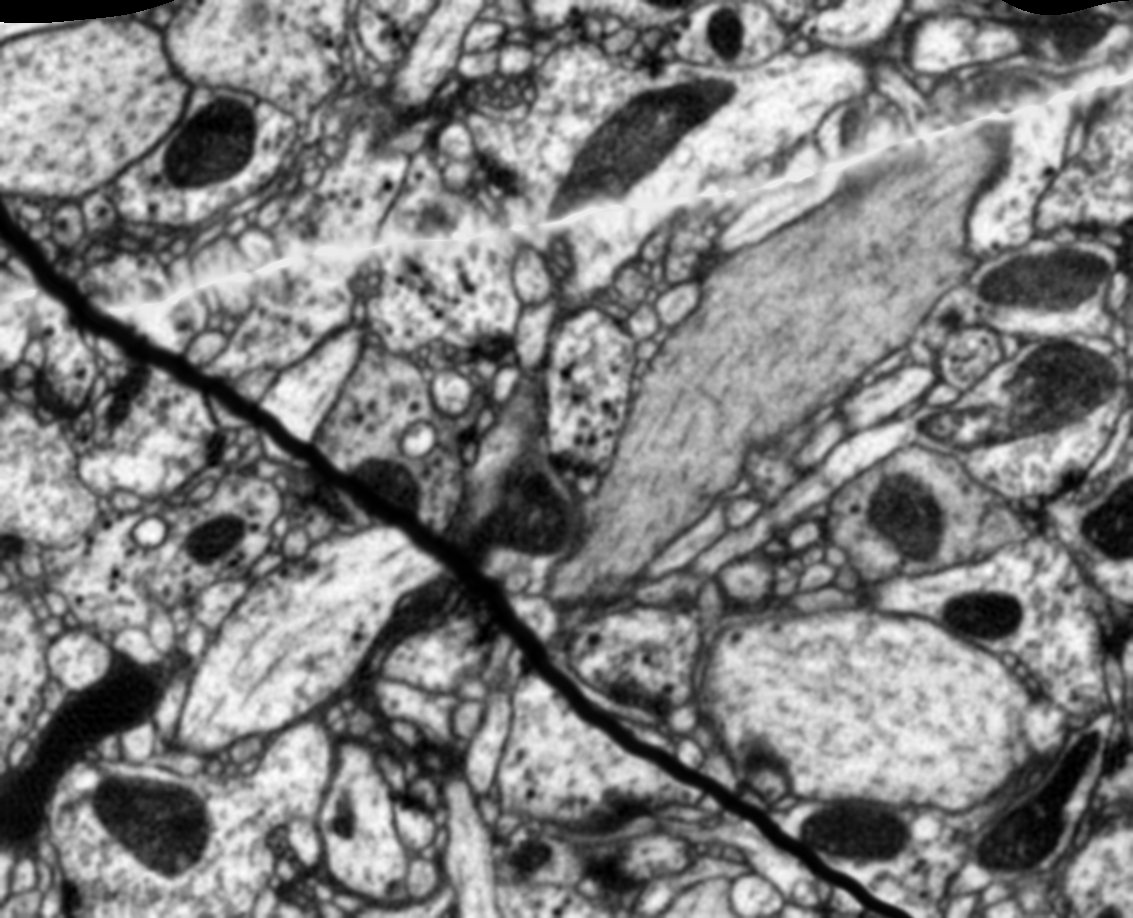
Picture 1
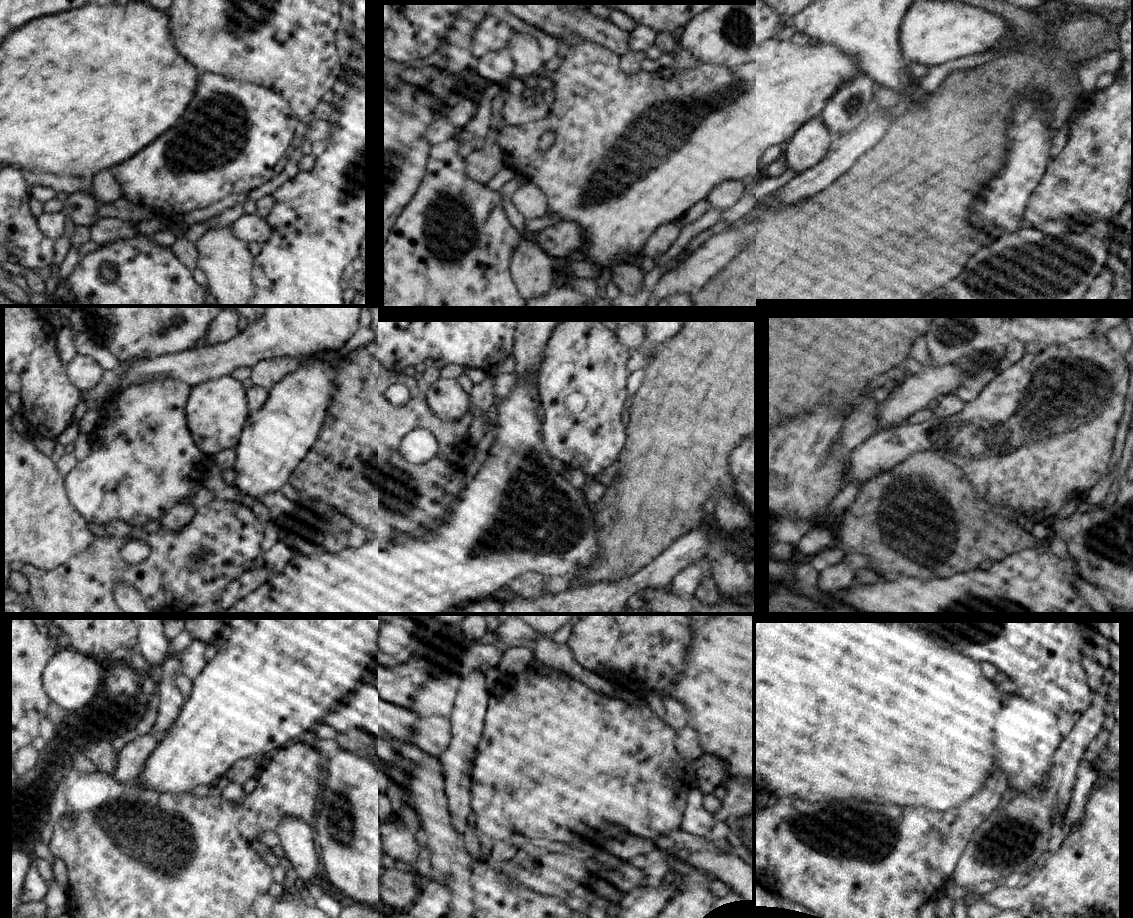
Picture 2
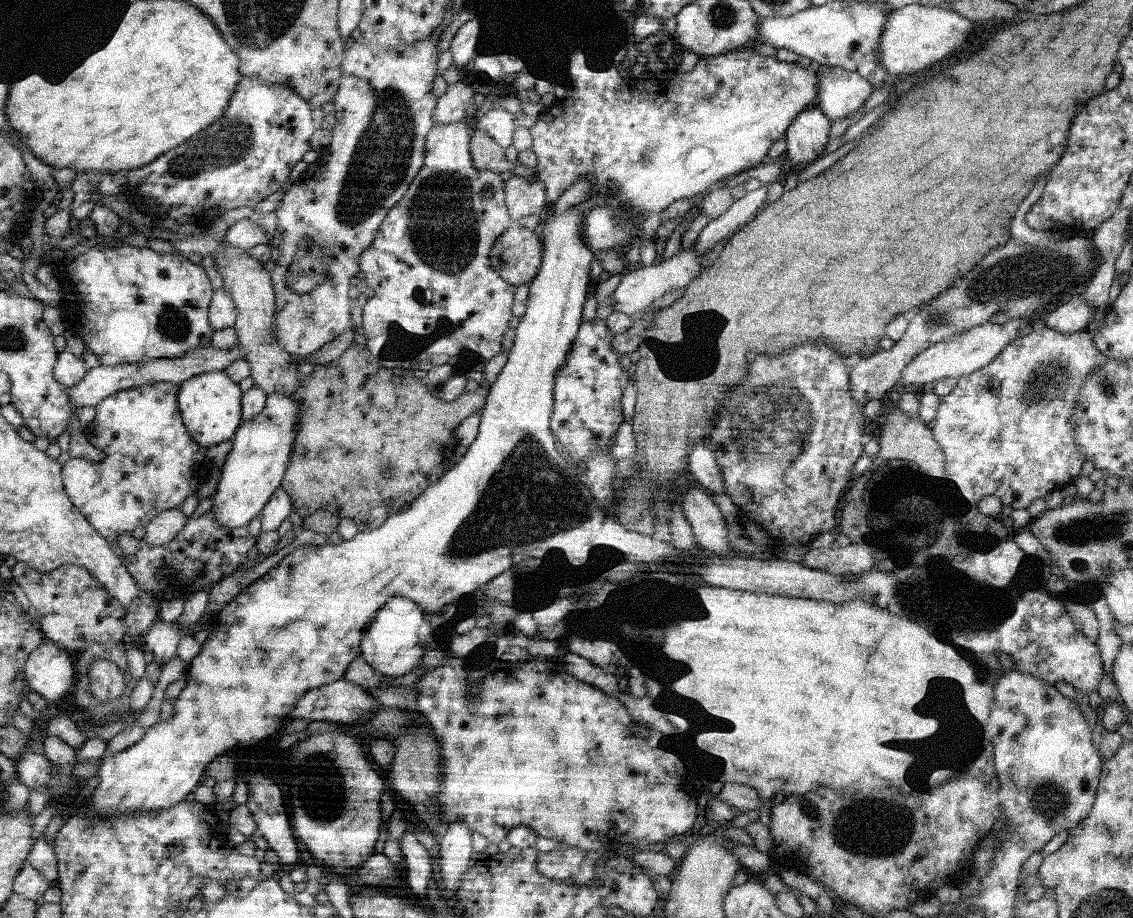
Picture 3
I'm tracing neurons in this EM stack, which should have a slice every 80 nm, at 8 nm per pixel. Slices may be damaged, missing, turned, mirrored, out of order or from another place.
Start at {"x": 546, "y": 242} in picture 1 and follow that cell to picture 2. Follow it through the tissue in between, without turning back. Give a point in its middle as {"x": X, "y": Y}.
{"x": 561, "y": 238}

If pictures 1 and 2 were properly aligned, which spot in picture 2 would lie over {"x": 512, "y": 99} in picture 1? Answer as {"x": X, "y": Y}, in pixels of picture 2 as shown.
{"x": 529, "y": 98}

